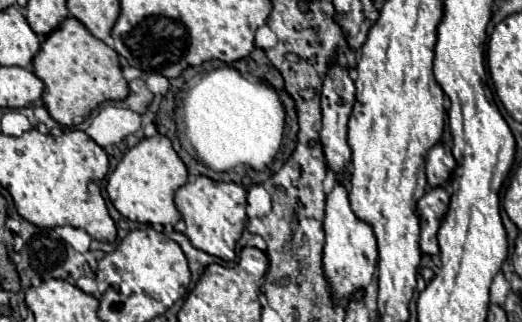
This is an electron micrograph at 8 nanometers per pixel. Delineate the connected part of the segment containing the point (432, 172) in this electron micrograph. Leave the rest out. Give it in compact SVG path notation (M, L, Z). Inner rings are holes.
M437 143L427 155L427 181L429 181L429 185L431 187L445 185L445 181L449 181L455 165L457 163L451 155L451 149L445 143Z

